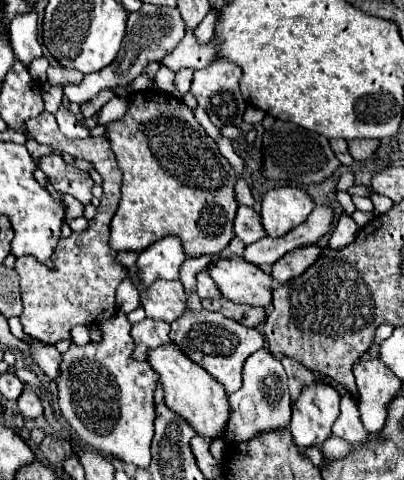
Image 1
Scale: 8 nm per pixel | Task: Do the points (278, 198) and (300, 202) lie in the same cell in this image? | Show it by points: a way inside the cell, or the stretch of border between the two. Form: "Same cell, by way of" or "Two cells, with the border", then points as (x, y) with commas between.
Same cell, by way of (289, 202)

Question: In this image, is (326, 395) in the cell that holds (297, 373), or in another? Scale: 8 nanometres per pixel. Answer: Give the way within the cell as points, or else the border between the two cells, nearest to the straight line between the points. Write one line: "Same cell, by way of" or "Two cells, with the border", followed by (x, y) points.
Two cells, with the border (293, 402), (299, 398), (301, 390), (305, 386), (314, 384), (319, 380)

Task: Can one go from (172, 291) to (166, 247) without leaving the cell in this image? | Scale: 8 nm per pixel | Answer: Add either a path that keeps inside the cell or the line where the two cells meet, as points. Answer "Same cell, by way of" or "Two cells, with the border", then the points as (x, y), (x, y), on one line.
Two cells, with the border (136, 265), (139, 267), (140, 270), (140, 279), (142, 279), (142, 281), (146, 285), (151, 285), (157, 278), (160, 277), (176, 281), (180, 279)

